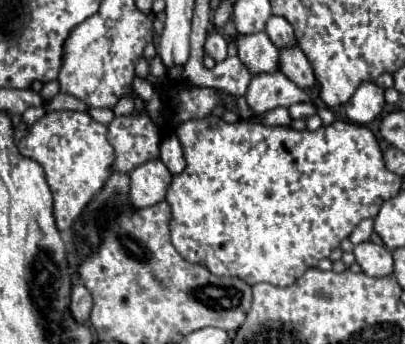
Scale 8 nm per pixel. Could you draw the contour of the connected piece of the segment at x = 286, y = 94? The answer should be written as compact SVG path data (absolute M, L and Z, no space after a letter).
M281 71L255 75L245 93L247 105L251 107L249 123L259 123L263 113L277 107L291 107L295 103L309 103L309 95L289 81Z

